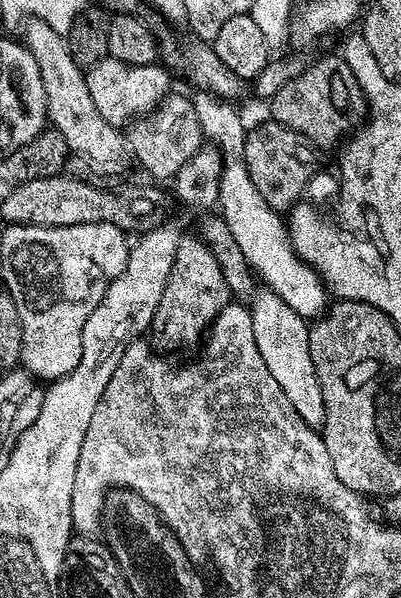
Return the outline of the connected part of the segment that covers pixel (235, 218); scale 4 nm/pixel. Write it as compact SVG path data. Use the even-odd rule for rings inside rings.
M197 90L192 95L193 111L197 117L197 123L201 126L201 133L206 139L214 142L212 145L225 157L225 167L219 170L219 181L216 183L217 206L221 218L227 224L227 232L239 246L239 252L243 254L250 270L258 279L265 281L264 285L273 291L274 296L283 303L286 308L298 314L300 318L313 320L326 309L327 291L324 282L319 275L302 262L293 251L292 243L287 237L286 227L276 213L259 197L252 199L253 206L249 203L249 194L254 193L253 185L249 179L249 173L245 171L243 151L245 148L245 135L247 126L241 123L237 110L232 101L222 100L214 94L208 94L206 90Z

